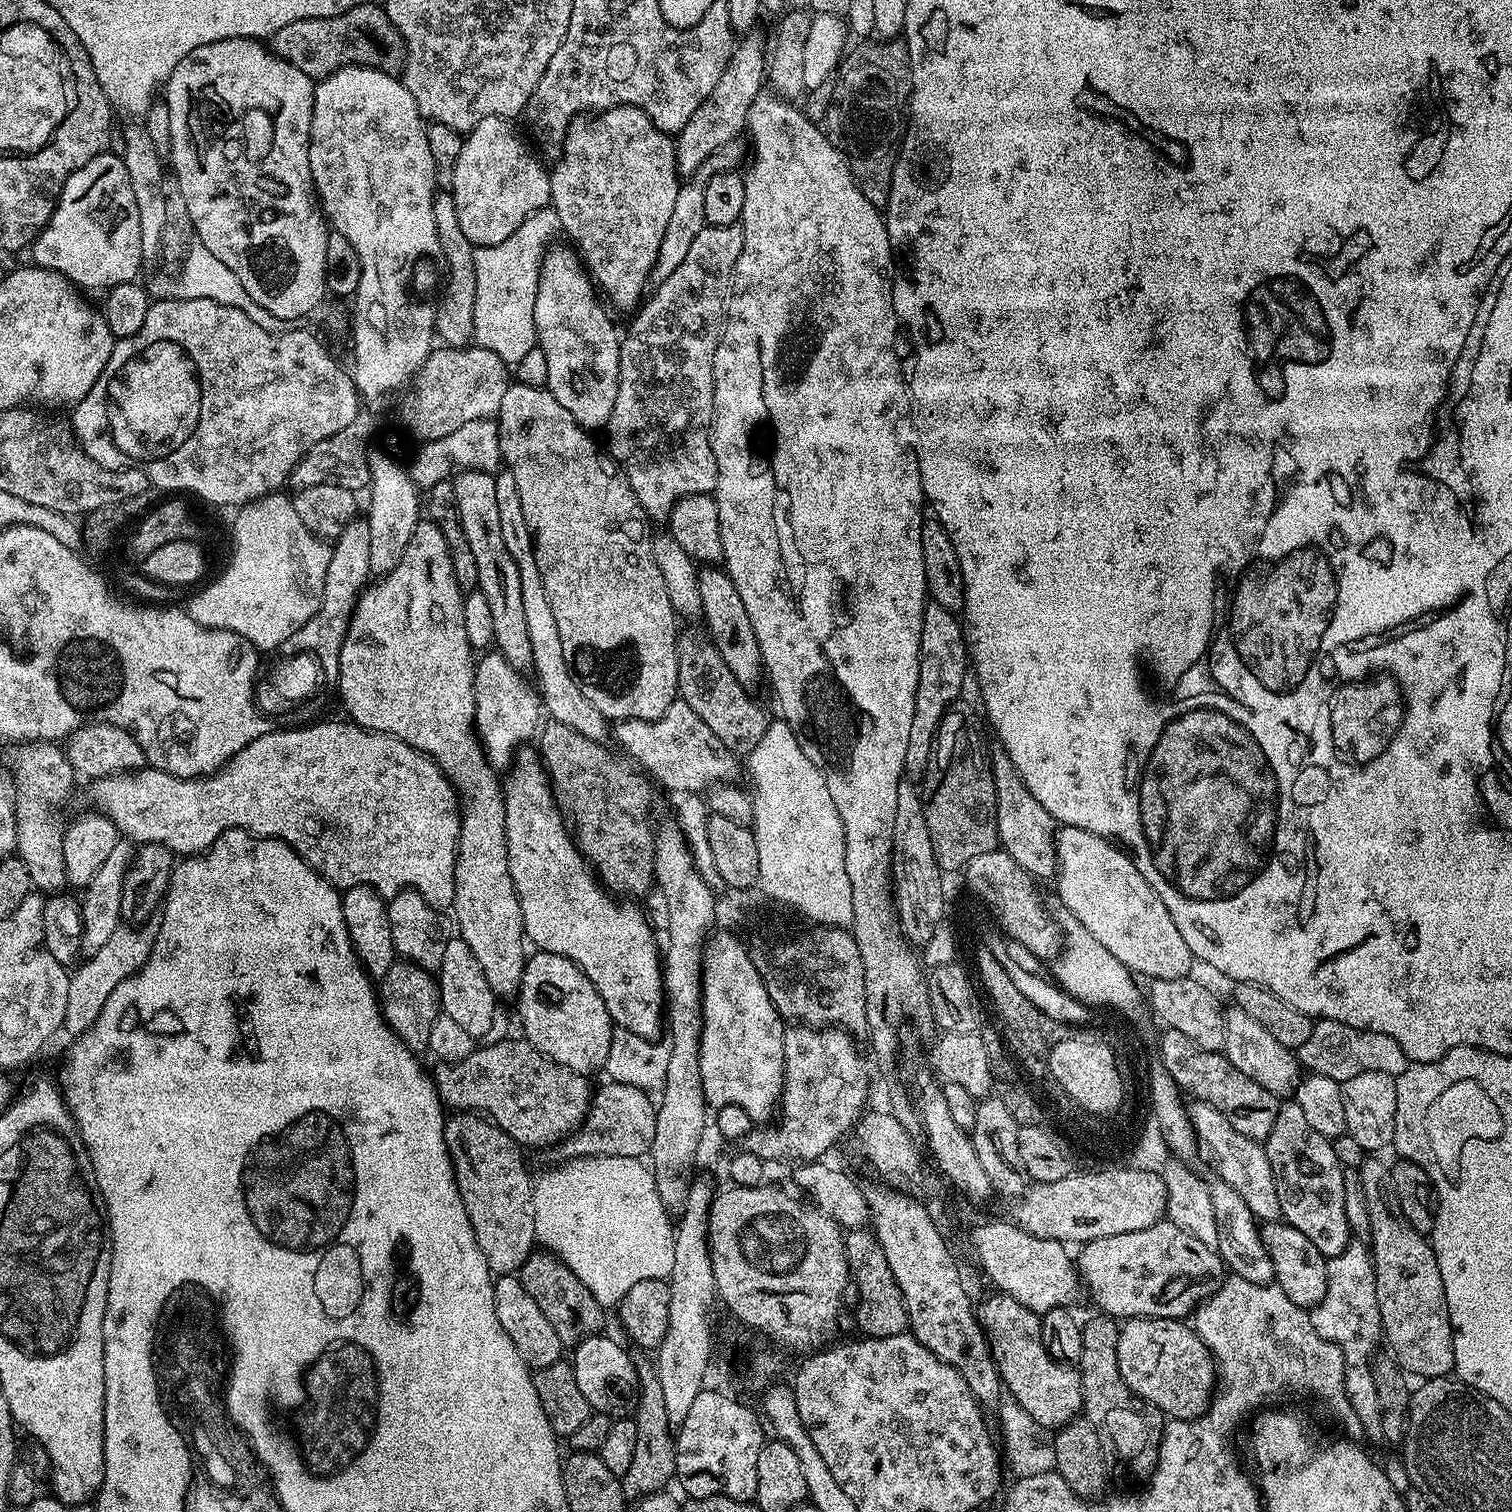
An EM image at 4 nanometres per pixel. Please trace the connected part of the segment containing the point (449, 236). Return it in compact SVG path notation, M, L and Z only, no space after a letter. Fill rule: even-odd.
M437 191L434 198L434 226L438 230L438 242L443 248L445 267L451 268L452 280L447 284L444 294L435 305L435 333L442 338L441 343L447 347L467 347L473 334L474 308L474 245L462 234L462 226L458 226L458 210L454 206L451 191Z

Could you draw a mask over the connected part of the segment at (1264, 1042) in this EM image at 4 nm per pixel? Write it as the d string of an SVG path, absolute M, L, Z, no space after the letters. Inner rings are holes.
M1232 1006L1225 1011L1224 1025L1226 1026L1226 1042L1222 1055L1235 1066L1242 1070L1246 1078L1258 1082L1262 1090L1270 1090L1277 1098L1288 1098L1295 1093L1296 1085L1302 1079L1302 1065L1297 1053L1291 1048L1282 1046L1266 1026L1261 1026L1246 1010Z

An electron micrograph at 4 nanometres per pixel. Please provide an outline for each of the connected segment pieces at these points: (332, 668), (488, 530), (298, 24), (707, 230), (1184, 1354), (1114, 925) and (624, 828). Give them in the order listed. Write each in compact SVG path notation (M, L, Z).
M355 520L343 528L342 534L336 537L331 547L330 564L323 582L323 598L315 616L303 623L285 642L280 644L279 651L285 655L297 652L310 653L320 662L323 675L332 680L340 677L340 658L342 642L345 641L346 630L349 629L350 618L356 608L357 599L369 583L370 538L367 523Z
M457 471L452 480L454 498L458 498L462 534L466 534L466 542L470 542L470 551L474 553L474 562L478 562L478 591L486 594L486 602L490 602L495 647L504 655L506 662L510 662L510 666L528 670L532 667L532 651L530 633L526 630L526 613L522 610L522 581L518 579L518 566L514 566L510 550L506 550L506 542L502 542L495 481L495 475L490 472Z
M366 2L337 16L302 18L290 22L270 37L270 47L278 58L290 62L290 66L298 66L302 74L311 76L316 82L351 64L393 74L404 71L404 39L379 3Z
M739 223L731 224L730 226L706 226L703 228L694 238L694 243L690 245L686 258L679 263L678 268L664 281L657 283L654 288L656 293L652 297L649 295L643 301L642 307L635 313L635 315L637 314L636 321L629 326L628 333L626 331L623 333L620 341L618 398L614 398L614 410L610 410L610 418L606 425L606 433L608 432L608 448L606 444L606 452L616 461L620 471L628 479L630 490L634 490L634 494L640 503L640 508L649 521L651 519L660 520L660 522L667 521L673 506L682 498L686 498L690 494L702 494L703 492L712 494L718 488L718 481L721 477L720 467L716 464L716 455L712 453L710 439L712 411L714 410L714 354L718 350L720 329L726 315L726 293L732 283L732 271L738 262L738 254L742 254L743 237L744 229L740 227Z
M1137 1316L1120 1324L1118 1370L1134 1394L1173 1420L1196 1420L1208 1411L1216 1386L1216 1361L1183 1319Z
M1061 827L1056 833L1056 875L1054 885L1060 900L1065 904L1067 915L1078 921L1083 928L1122 966L1126 966L1137 977L1148 976L1149 981L1182 978L1191 973L1194 957L1190 946L1182 939L1178 926L1174 926L1174 918L1170 918L1170 910L1162 906L1162 898L1158 898L1156 891L1142 878L1138 866L1132 861L1131 855L1123 847L1117 846L1111 839L1090 834L1081 828Z
M549 719L547 723L538 732L538 755L552 783L552 796L574 833L580 853L609 893L636 898L632 896L653 891L656 832L652 828L653 785L649 777L631 763L623 764L601 741L586 738L557 720Z

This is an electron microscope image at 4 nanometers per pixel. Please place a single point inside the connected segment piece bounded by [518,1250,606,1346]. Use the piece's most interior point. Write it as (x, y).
(571, 1308)

